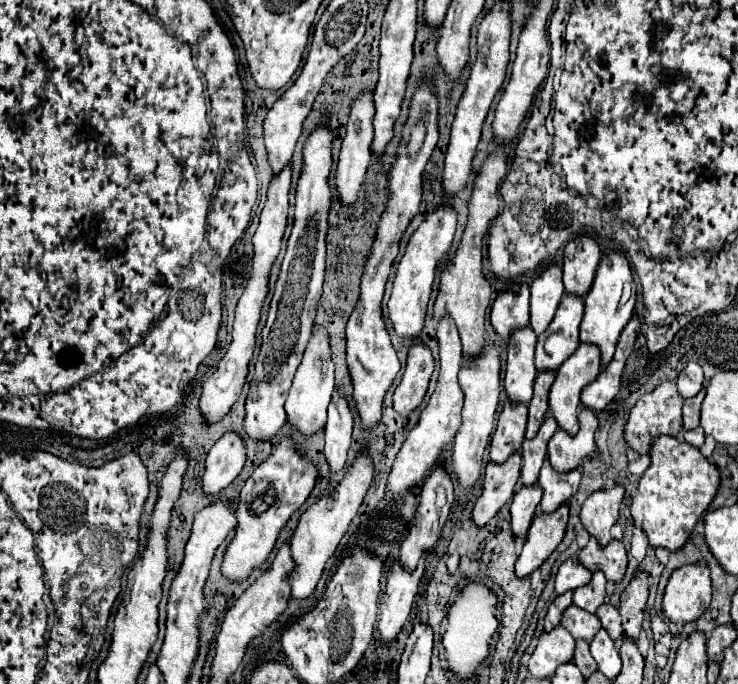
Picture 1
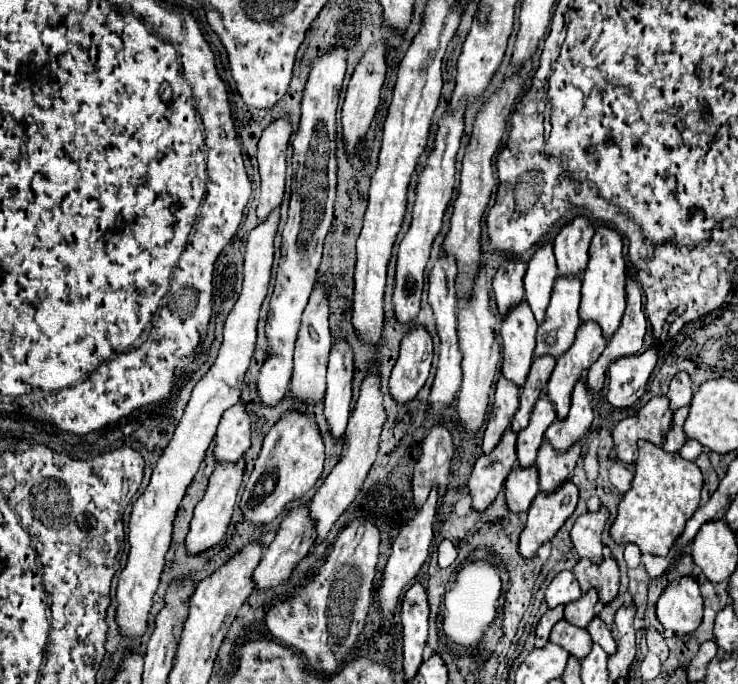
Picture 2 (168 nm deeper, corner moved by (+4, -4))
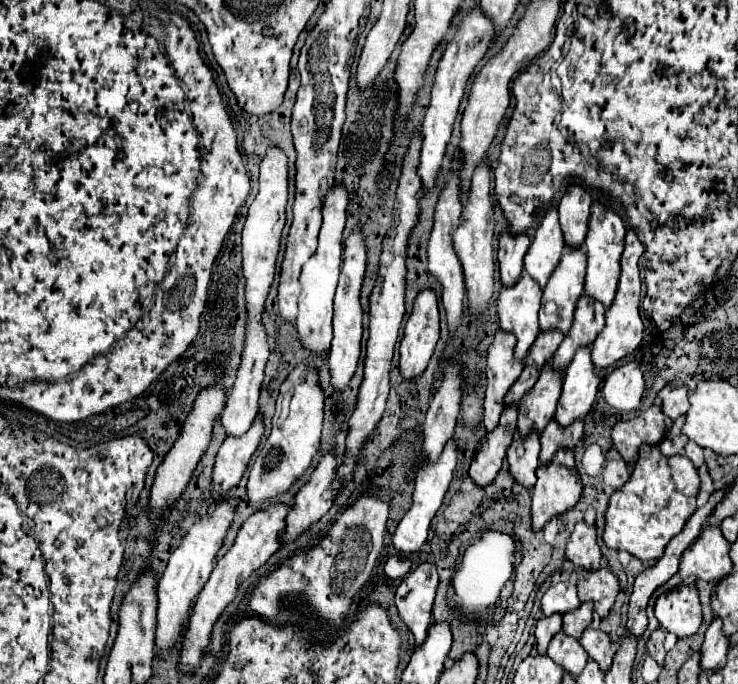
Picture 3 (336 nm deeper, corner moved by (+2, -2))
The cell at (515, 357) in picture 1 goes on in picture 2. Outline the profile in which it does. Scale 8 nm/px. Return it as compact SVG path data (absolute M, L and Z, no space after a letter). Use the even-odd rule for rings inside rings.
M522 300L514 308L504 314L504 322L500 328L502 336L502 374L516 382L518 386L524 384L528 370L532 366L532 352L536 346L536 318L528 308L528 302Z

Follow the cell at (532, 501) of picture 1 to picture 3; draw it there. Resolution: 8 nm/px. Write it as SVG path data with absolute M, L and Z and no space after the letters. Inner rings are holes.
M516 434L508 450L508 464L512 478L524 488L534 488L536 484L536 470L540 466L538 454L540 454L538 434L530 434L530 438L518 438Z

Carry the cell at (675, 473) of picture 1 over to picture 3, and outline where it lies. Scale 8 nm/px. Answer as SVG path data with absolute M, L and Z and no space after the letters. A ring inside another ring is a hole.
M642 444L640 458L630 480L612 494L606 512L604 542L608 548L626 550L642 562L662 558L666 544L682 532L686 520L696 510L700 476L694 464L684 456L664 456L658 446Z

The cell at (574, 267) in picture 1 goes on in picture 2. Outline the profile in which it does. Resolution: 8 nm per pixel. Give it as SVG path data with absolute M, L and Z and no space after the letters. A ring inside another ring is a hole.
M578 216L564 224L554 238L554 254L558 262L558 272L568 276L580 276L588 264L588 246L594 236L594 228L586 216Z

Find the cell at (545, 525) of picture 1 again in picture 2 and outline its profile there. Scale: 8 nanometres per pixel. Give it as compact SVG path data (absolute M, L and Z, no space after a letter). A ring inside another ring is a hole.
M566 480L552 494L538 494L528 508L528 522L520 534L520 554L532 558L546 540L552 540L568 516L572 516L576 502L578 488L572 480Z

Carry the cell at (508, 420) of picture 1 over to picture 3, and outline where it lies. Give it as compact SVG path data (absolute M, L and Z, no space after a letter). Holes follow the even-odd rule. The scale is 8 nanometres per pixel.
M498 330L492 346L488 348L488 366L486 366L488 382L484 398L484 426L488 432L492 432L498 426L500 414L504 410L504 396L522 374L522 364L514 362L512 350L514 338Z

